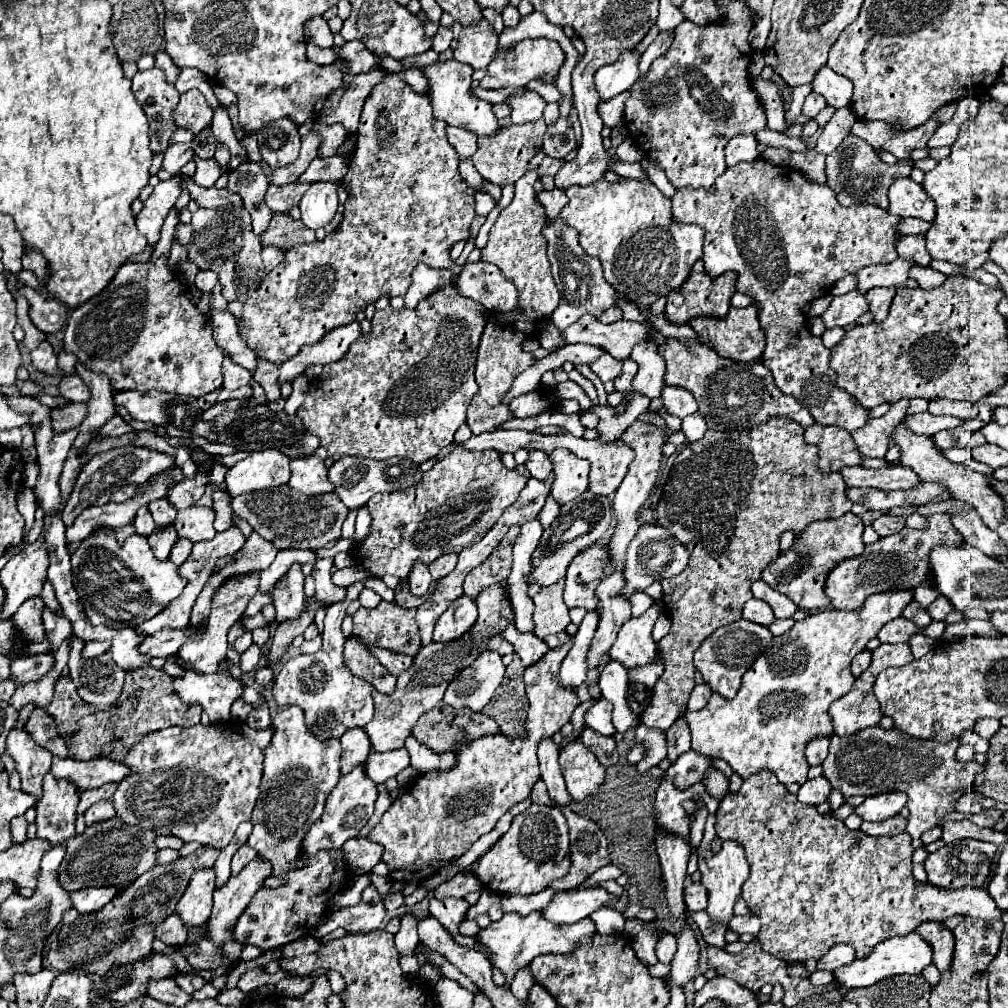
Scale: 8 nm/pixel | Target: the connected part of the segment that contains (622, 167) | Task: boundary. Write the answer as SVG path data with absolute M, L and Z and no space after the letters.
M613 159L613 161L615 161L615 165L611 165L611 171L615 171L617 175L629 177L629 179L635 179L635 181L641 181L641 183L647 183L649 181L649 177L643 171L641 163L621 163L617 159Z

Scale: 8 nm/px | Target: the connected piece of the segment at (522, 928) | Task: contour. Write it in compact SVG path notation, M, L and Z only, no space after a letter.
M533 911L525 917L517 913L507 913L503 915L501 921L491 923L487 929L481 929L477 933L477 939L491 951L493 965L501 969L505 979L511 983L517 971L527 967L537 955L547 955L547 953L569 953L577 947L585 947L593 943L593 937L597 935L595 923L585 917L583 921L577 921L573 925L555 925L543 917L541 911Z

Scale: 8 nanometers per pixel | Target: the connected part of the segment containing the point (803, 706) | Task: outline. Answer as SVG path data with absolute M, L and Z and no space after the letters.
M891 591L867 597L865 605L857 611L821 611L817 615L809 615L805 621L797 621L795 627L775 637L773 647L763 653L753 667L743 675L743 683L733 699L725 699L719 693L713 693L707 705L699 711L689 711L687 723L691 727L691 749L703 753L707 757L725 759L733 771L737 771L743 779L761 771L769 769L777 775L777 779L787 783L803 785L807 781L809 763L805 761L805 745L815 737L831 737L833 723L829 715L829 705L851 691L855 677L849 671L851 659L861 653L869 639L877 637L879 629L897 619L903 607L913 599L913 591Z

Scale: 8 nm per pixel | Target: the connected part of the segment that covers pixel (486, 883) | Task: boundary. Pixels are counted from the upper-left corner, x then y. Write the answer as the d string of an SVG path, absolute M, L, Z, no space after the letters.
M531 805L525 813L513 817L509 831L479 859L459 873L475 875L485 889L499 895L533 895L569 873L571 851L565 815L557 807Z

